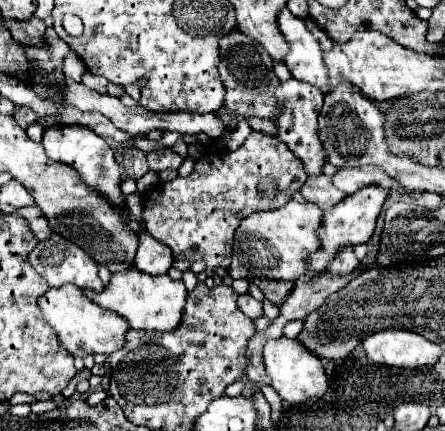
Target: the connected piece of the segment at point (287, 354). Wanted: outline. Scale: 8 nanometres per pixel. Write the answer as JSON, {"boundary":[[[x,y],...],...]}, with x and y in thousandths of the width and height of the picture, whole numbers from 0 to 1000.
{"boundary":[[[634,782],[620,791],[602,791],[593,805],[593,847],[611,879],[611,903],[656,940],[697,940],[737,907],[737,875],[724,838],[656,787]]]}

